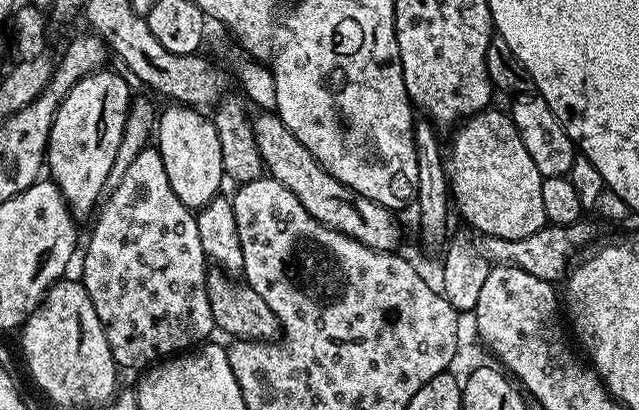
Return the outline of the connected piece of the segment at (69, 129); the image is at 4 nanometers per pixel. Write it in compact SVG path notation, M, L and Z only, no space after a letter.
M107 72L91 73L67 92L53 119L47 140L45 165L50 180L61 191L71 209L71 216L76 219L87 217L91 212L92 216L100 204L105 179L109 175L117 147L121 145L127 113L133 102L133 94L127 86L128 78L122 72Z

